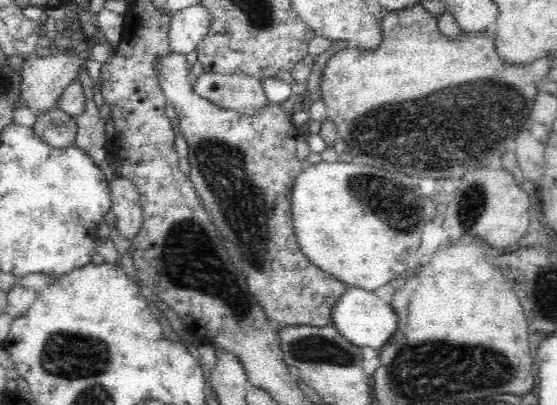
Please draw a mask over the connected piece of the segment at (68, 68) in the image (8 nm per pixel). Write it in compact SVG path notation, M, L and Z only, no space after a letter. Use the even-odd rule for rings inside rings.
M35 53L24 57L22 67L18 71L21 75L22 105L29 108L33 114L37 114L37 119L48 111L56 109L64 88L74 81L82 65L84 61L74 53L60 53L60 55L48 55L47 57L39 57Z

